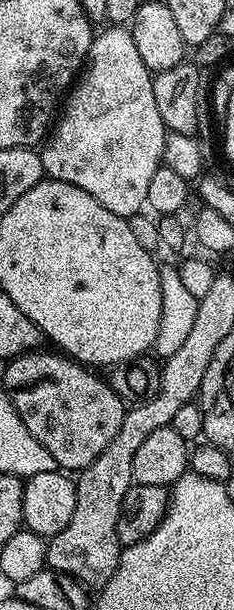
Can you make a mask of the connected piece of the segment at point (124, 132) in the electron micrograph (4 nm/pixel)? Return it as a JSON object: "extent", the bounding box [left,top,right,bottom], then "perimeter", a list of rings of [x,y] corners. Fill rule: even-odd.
{"extent":[40,26,167,218],"perimeter":[[[109,26],[106,29],[106,32],[98,31],[93,37],[87,63],[75,86],[70,87],[64,97],[59,119],[47,143],[40,149],[41,161],[48,179],[79,186],[79,190],[87,190],[95,202],[107,206],[111,214],[133,218],[140,208],[146,207],[151,178],[155,170],[162,167],[161,155],[167,131],[155,106],[153,76],[143,58],[139,58],[132,31],[125,26]]]}

